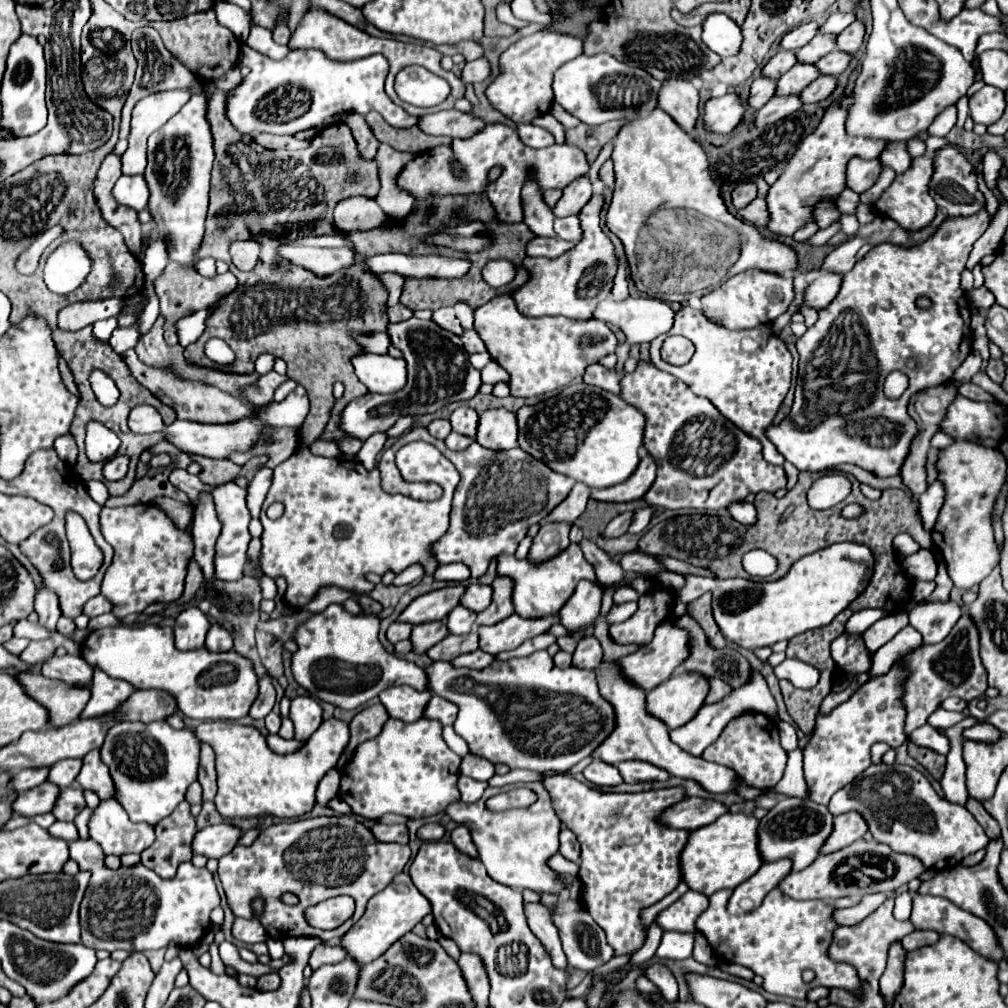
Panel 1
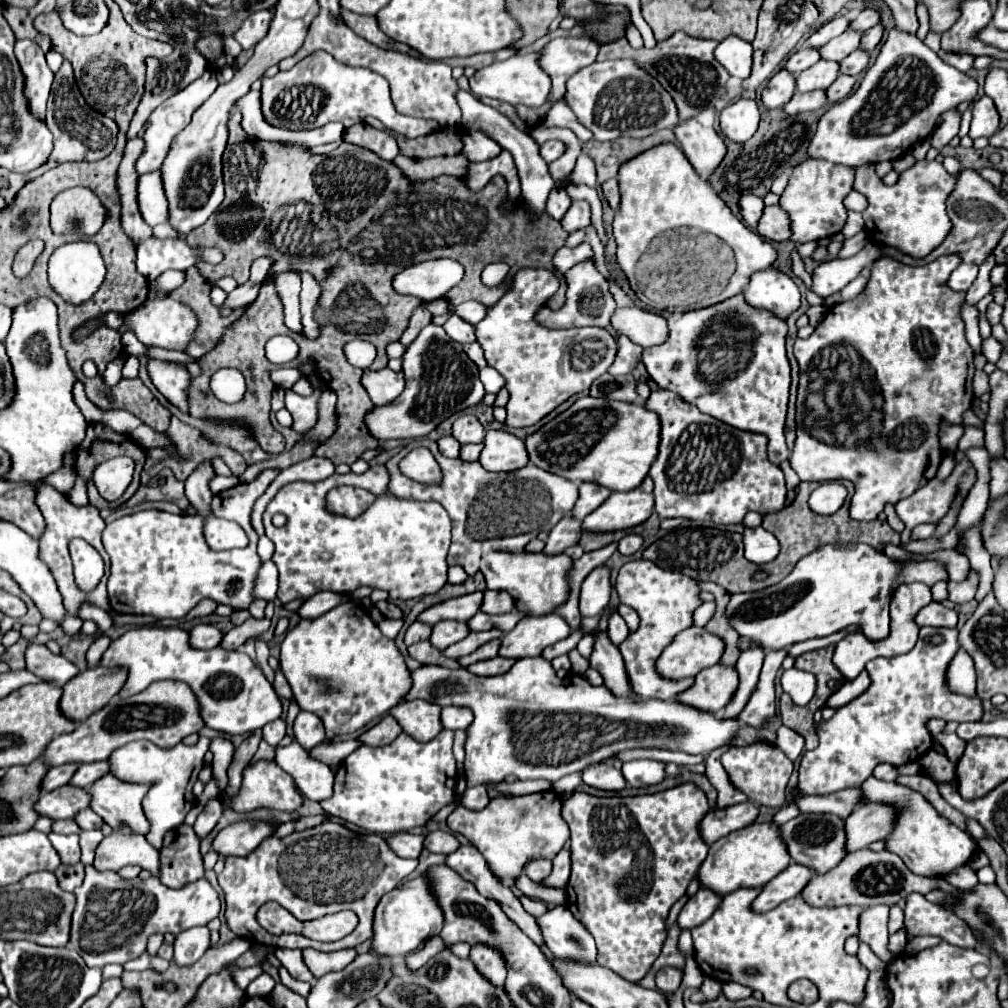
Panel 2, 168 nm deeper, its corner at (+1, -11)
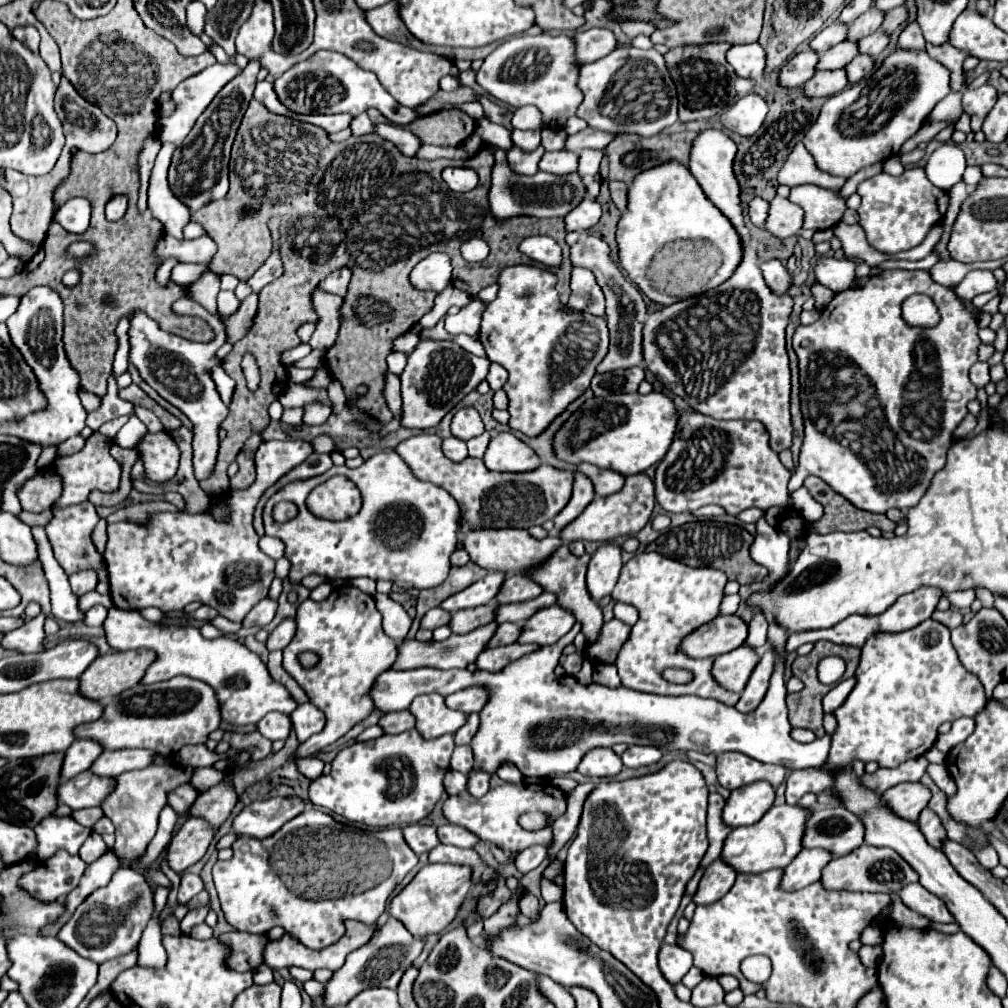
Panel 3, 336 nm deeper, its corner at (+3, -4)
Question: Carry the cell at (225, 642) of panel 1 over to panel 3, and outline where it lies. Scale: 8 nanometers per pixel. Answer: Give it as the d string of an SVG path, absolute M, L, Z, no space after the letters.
M264 598L256 604L256 608L252 608L252 612L248 612L248 616L244 618L244 628L252 628L252 626L266 626L272 622L274 614L276 614L278 602L272 598Z

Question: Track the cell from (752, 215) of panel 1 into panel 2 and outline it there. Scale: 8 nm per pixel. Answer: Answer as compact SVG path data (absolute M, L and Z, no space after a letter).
M778 205L774 207L764 207L764 213L758 221L758 235L764 239L772 239L772 241L786 241L782 237L790 235L790 223L788 223L788 215L786 211L782 211Z

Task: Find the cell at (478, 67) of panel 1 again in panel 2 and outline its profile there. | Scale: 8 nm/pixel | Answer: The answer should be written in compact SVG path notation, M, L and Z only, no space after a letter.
M538 53L530 55L514 55L506 61L492 63L484 69L478 69L470 77L470 91L476 97L492 97L508 101L510 105L542 105L550 91L550 77L538 67Z

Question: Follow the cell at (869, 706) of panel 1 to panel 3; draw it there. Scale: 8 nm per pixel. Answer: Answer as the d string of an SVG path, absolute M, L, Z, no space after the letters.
M932 618L904 632L874 634L862 646L860 664L854 676L856 676L854 690L848 694L846 702L834 712L838 728L832 736L828 768L814 768L812 772L808 770L790 772L786 778L786 804L798 804L806 792L822 794L828 788L828 784L832 784L832 768L840 764L862 760L862 762L878 762L880 768L896 768L904 760L924 756L934 746L940 724L954 722L956 718L962 716L976 716L976 712L980 712L980 708L984 708L988 700L984 696L984 686L980 684L978 676L974 676L960 664L956 650L952 648L950 642L950 630Z

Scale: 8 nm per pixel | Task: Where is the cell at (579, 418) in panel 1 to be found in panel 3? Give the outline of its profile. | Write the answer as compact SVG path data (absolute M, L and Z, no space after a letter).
M662 392L650 394L612 394L608 398L590 398L570 416L554 438L554 450L560 460L580 464L590 462L598 468L612 468L624 476L640 474L658 464L676 436L678 406Z

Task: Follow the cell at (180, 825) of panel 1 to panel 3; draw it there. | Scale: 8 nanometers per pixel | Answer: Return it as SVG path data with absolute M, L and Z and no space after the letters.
M184 874L182 876L182 884L178 888L178 906L184 906L188 904L198 892L202 892L202 880L200 876L194 876L194 874Z

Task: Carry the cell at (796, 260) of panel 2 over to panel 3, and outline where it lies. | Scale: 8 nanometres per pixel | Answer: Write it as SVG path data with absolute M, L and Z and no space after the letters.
M814 284L812 294L814 294L814 298L816 298L816 310L822 310L822 308L834 298L834 294L830 294L828 288L822 286L822 284Z

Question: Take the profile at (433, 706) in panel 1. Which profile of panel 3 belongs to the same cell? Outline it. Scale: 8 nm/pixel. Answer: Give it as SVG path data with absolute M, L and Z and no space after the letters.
M470 686L470 688L464 688L464 690L458 690L454 694L450 694L446 698L446 704L450 708L456 708L460 712L466 712L466 714L472 714L472 712L480 712L486 702L490 698L490 690L484 688L484 686Z

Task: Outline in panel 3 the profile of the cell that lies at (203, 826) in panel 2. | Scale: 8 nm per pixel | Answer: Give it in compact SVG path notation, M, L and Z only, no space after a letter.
M192 820L180 828L180 832L172 838L166 854L166 862L174 872L186 872L192 864L196 864L208 850L214 834L204 820Z

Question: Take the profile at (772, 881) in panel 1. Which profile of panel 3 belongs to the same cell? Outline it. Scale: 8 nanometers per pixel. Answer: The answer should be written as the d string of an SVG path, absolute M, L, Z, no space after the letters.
M804 848L786 868L784 868L784 880L782 888L792 892L800 890L804 886L810 886L822 878L822 868L832 860L832 854L822 848Z

